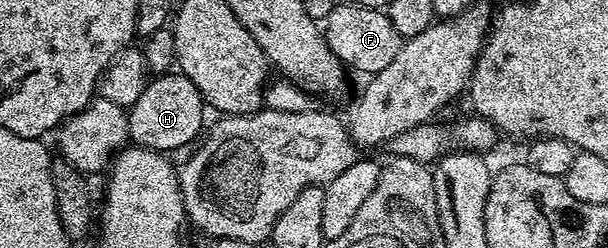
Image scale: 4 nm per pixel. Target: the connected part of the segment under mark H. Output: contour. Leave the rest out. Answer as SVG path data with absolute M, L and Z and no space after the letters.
M173 70L149 79L142 94L138 94L138 102L127 109L128 135L133 145L151 148L153 152L172 154L175 148L187 149L201 135L205 127L204 112L206 105L200 97L198 86L194 86L194 82L190 82L183 72Z

